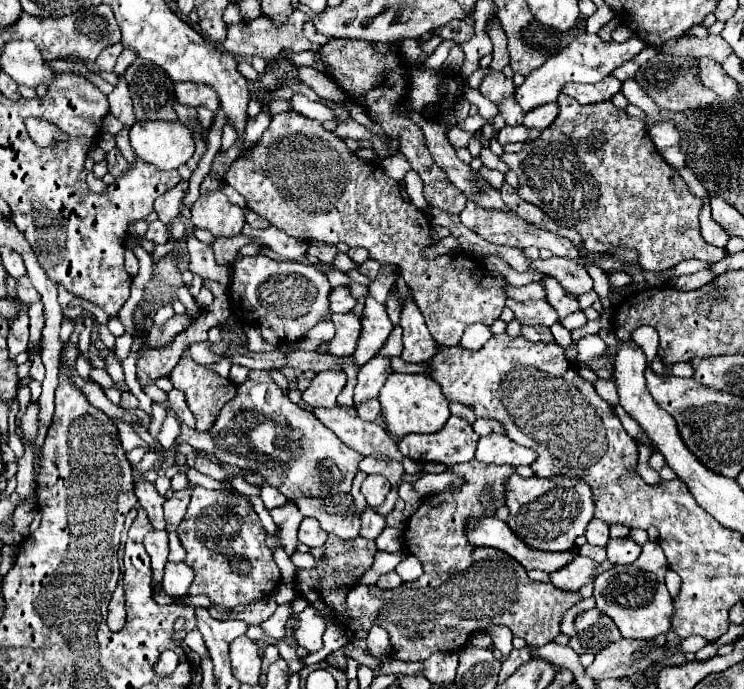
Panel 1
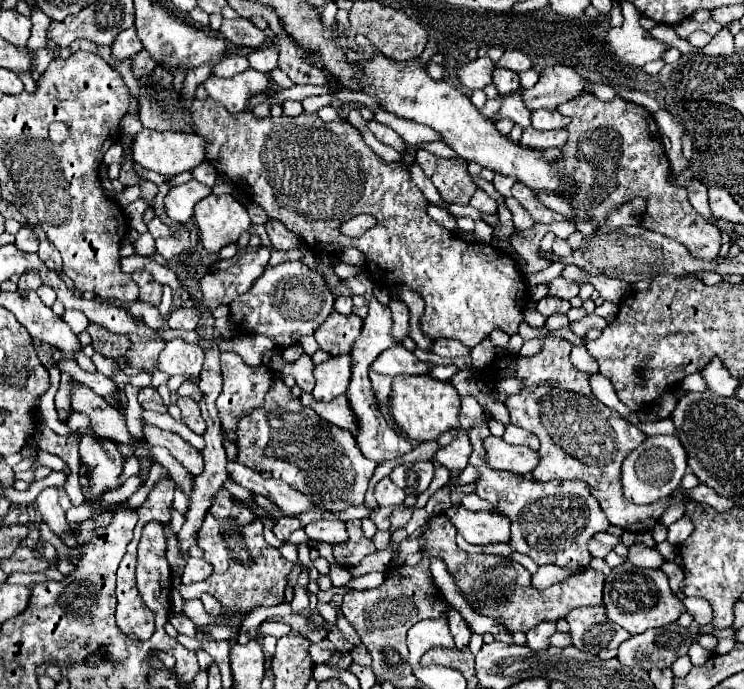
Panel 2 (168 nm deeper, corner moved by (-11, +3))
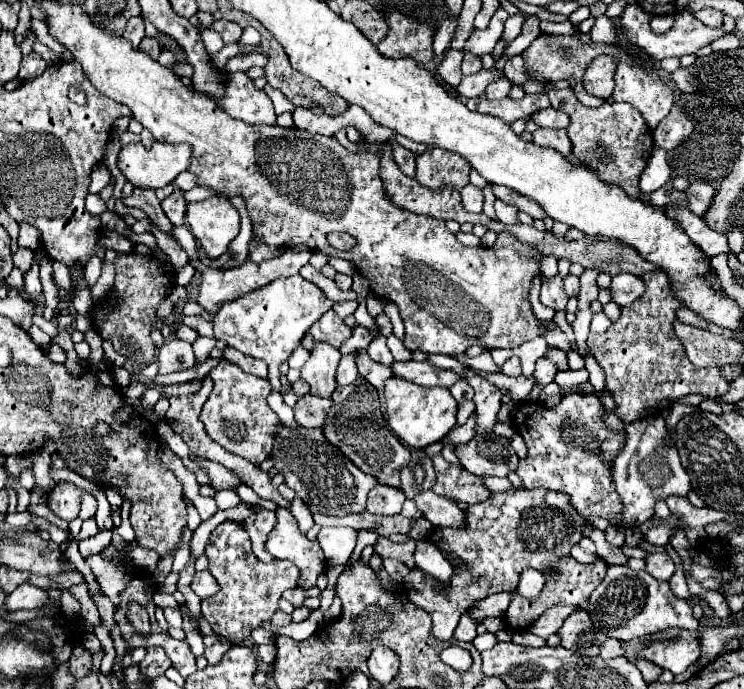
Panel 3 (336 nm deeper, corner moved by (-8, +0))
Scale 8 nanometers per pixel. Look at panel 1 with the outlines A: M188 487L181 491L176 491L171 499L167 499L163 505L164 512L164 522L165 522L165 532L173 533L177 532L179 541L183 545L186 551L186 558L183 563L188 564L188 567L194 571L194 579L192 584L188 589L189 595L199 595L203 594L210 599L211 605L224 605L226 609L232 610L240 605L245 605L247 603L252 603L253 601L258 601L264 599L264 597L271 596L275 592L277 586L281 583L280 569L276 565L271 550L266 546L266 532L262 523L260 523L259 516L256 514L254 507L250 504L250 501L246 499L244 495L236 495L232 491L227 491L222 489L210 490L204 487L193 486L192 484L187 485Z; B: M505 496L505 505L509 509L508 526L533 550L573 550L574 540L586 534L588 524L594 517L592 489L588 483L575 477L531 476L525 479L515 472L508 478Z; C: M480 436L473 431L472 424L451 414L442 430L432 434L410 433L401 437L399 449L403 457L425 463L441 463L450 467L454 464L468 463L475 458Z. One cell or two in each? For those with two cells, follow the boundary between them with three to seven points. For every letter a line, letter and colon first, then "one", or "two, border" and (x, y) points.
A: two, border (193, 486), (183, 517), (176, 527), (177, 531)
B: one
C: one

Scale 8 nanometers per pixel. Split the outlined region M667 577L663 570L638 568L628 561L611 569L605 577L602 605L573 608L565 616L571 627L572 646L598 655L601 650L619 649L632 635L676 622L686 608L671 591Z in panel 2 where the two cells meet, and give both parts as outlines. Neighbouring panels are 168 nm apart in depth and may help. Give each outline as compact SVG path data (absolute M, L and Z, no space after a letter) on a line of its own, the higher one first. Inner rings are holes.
M628 561L611 569L606 574L603 588L605 616L632 635L676 622L686 608L683 601L671 591L667 577L663 570L638 568Z
M602 605L573 608L565 620L571 627L572 646L591 655L598 655L601 650L619 649L619 645L632 636L607 619Z

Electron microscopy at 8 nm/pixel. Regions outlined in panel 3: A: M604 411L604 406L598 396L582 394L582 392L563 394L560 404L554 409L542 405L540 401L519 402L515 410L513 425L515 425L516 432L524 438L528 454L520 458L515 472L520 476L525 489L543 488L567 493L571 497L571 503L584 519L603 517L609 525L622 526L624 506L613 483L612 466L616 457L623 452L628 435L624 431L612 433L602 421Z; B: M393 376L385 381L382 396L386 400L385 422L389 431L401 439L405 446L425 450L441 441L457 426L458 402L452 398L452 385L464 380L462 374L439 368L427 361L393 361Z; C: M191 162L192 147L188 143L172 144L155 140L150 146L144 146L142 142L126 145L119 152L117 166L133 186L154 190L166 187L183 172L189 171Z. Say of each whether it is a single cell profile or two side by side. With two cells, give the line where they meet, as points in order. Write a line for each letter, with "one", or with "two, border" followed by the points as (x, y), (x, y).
A: one
B: two, border (393, 375), (402, 376), (424, 386), (440, 385), (448, 388)
C: one

